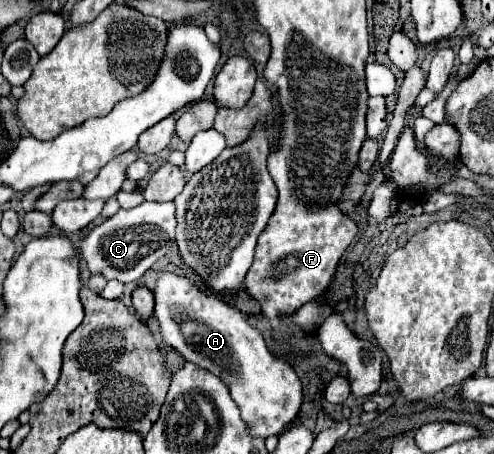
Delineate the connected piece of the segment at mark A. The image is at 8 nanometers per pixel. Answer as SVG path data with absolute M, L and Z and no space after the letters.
M162 273L160 279L156 281L154 287L154 319L158 321L158 329L162 339L184 357L184 361L190 361L194 365L200 365L204 369L208 369L210 373L214 373L216 377L220 377L228 389L232 399L236 401L236 405L242 411L242 419L250 425L250 431L256 437L270 437L270 435L278 435L282 431L284 425L288 425L300 411L300 403L302 403L302 383L298 379L298 375L294 373L294 369L272 357L262 333L252 327L244 317L244 313L236 307L230 307L228 303L224 303L222 299L218 299L214 293L200 289L198 285L194 285L192 281L188 281L182 275L176 273Z

